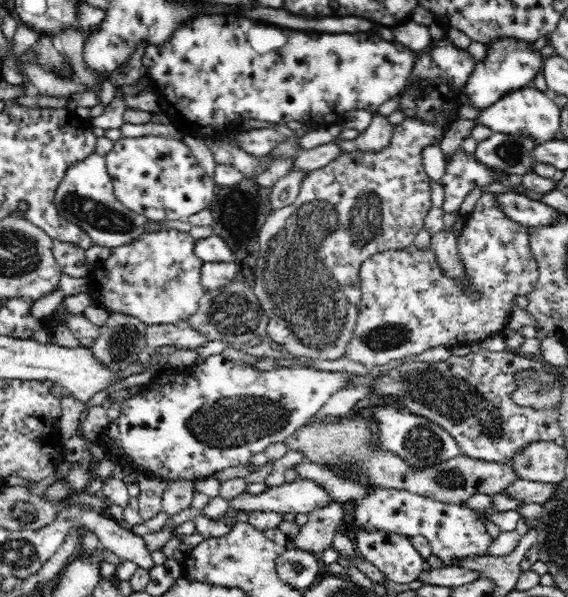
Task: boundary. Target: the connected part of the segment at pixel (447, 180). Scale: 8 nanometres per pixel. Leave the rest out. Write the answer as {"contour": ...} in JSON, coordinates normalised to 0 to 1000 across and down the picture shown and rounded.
{"contour":[[[806,251],[785,275],[782,296],[776,300],[783,320],[782,338],[776,345],[780,358],[808,355],[815,332],[836,315],[850,308],[871,305],[868,283],[854,280],[835,261]]]}

